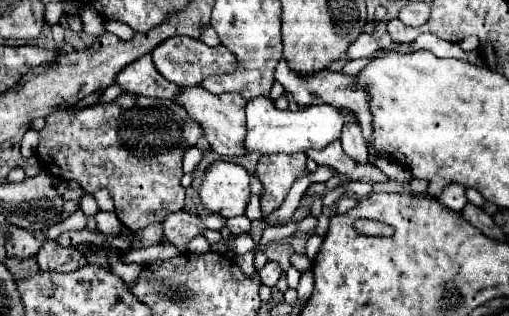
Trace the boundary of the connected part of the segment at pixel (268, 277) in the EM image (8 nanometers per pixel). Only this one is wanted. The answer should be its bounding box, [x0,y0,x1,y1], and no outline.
[259,261,281,287]

